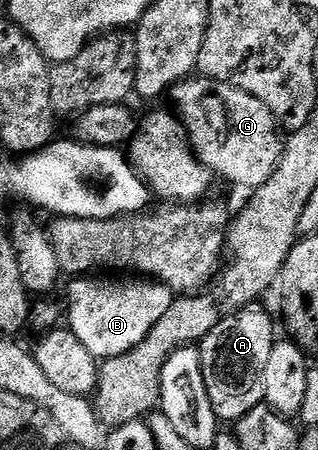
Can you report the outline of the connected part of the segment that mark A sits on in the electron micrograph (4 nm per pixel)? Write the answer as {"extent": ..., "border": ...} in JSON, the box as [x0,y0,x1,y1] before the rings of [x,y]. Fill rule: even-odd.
{"extent":[199,305,278,421],"border":[[[260,305],[244,307],[226,317],[199,344],[206,393],[217,420],[235,421],[264,403],[264,374],[270,349],[278,342],[276,327]]]}

